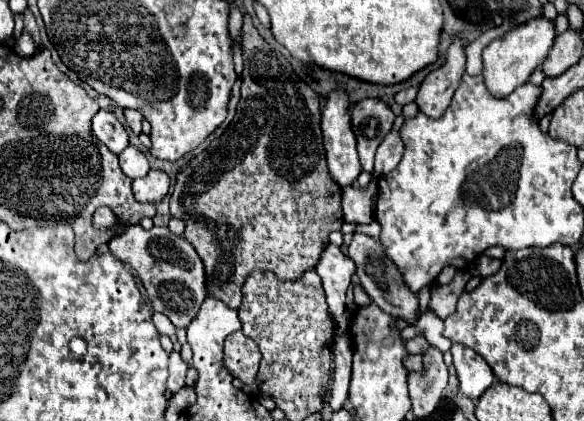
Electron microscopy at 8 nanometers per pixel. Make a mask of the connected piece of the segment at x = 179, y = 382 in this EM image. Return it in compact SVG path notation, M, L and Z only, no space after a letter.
M171 352L169 354L169 382L167 382L167 388L171 392L177 392L185 386L185 374L187 374L189 366L187 362L183 362L183 358L179 356L179 352Z

